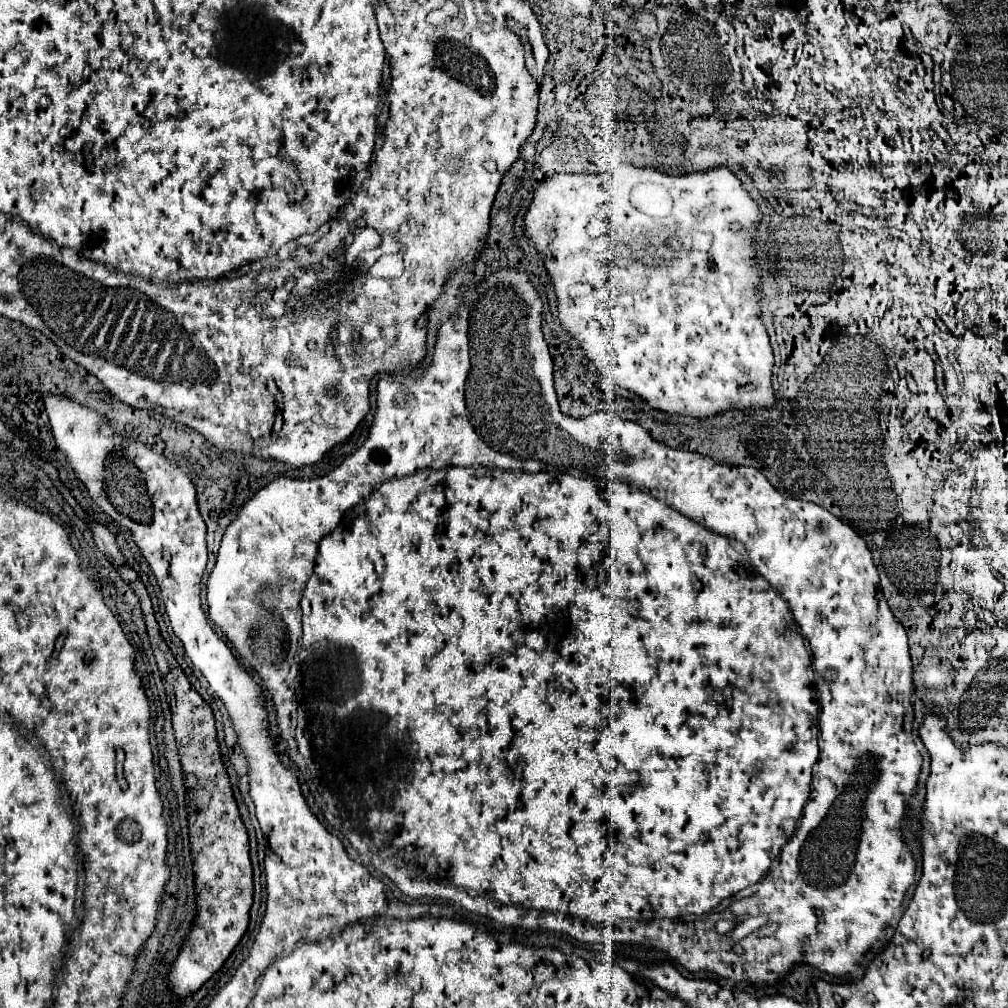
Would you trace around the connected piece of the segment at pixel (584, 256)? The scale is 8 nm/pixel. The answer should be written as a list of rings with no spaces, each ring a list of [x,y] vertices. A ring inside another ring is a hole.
[[[620,163],[620,165],[612,165],[608,171],[604,173],[558,173],[558,175],[552,175],[550,179],[546,179],[544,183],[540,183],[540,187],[534,191],[534,197],[532,197],[532,203],[530,207],[526,209],[524,213],[524,233],[528,237],[528,241],[534,245],[534,249],[542,255],[542,261],[544,261],[544,267],[548,271],[548,277],[550,277],[550,283],[554,287],[554,293],[556,293],[556,301],[558,301],[558,319],[560,319],[560,325],[580,343],[584,355],[596,365],[596,370],[600,376],[600,380],[597,383],[600,387],[600,403],[602,407],[598,411],[607,411],[604,409],[604,403],[608,397],[616,397],[615,386],[618,385],[622,389],[628,389],[632,391],[636,397],[640,397],[642,401],[646,401],[650,407],[658,409],[658,411],[664,411],[668,415],[690,415],[694,419],[706,419],[706,417],[712,417],[712,415],[720,415],[724,411],[730,411],[730,409],[770,409],[774,407],[774,391],[772,391],[772,385],[770,385],[770,377],[772,377],[772,361],[774,361],[774,355],[772,355],[772,347],[770,347],[770,341],[768,341],[768,333],[766,333],[766,327],[760,319],[760,279],[762,279],[762,273],[760,269],[756,267],[756,251],[754,251],[754,243],[756,243],[756,229],[762,221],[762,213],[758,209],[758,205],[754,203],[754,199],[750,197],[750,193],[742,187],[740,179],[730,171],[728,165],[718,165],[718,167],[710,167],[710,169],[700,169],[700,171],[694,171],[694,173],[688,173],[688,175],[666,175],[654,167],[638,167],[638,165],[632,165],[632,163]],[[732,223],[738,223],[738,231],[732,229]]]

